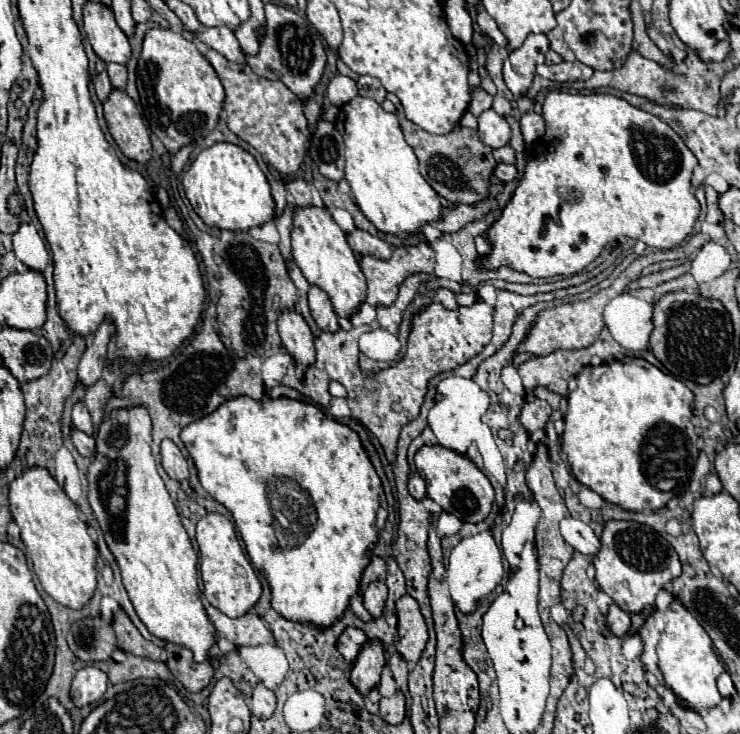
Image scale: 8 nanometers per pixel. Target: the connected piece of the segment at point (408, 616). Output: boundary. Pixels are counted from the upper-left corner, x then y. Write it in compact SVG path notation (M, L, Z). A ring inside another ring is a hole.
M411 596L397 600L397 636L393 646L401 658L409 664L417 664L427 638L427 626L417 608L417 602Z

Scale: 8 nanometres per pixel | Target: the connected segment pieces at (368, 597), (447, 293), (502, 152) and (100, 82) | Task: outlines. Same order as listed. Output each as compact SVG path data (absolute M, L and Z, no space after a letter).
M369 582L367 590L363 592L363 604L365 604L365 608L369 610L369 614L373 618L381 616L385 600L387 600L387 586L385 586L385 582Z
M437 288L437 300L445 306L445 308L457 308L457 302L455 302L455 296L453 296L453 292L451 290L447 290L447 288Z
M501 146L493 150L493 158L497 162L505 162L505 164L515 164L515 152L511 146Z
M103 70L103 72L99 72L99 76L93 80L93 86L95 86L95 92L97 92L99 100L103 102L103 100L107 98L109 90L111 90L111 82L109 82L109 76L107 76L107 72L105 72L105 70Z

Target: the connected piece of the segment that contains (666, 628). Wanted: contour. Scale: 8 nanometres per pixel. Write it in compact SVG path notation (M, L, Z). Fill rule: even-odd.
M673 602L667 610L655 610L645 620L639 636L645 644L641 654L645 670L653 672L659 680L663 676L663 684L669 686L681 700L685 700L689 708L705 710L721 702L715 680L723 672L723 662L713 648L709 634L685 606Z

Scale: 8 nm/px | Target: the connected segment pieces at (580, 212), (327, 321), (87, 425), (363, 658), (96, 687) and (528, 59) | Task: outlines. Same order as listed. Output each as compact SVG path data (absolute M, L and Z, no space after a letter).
M547 92L545 94L545 102L543 102L543 120L545 120L545 134L535 142L535 152L533 156L527 160L523 178L519 180L513 196L509 198L509 202L505 204L505 208L501 210L501 216L487 228L487 236L485 240L491 246L491 252L485 256L477 258L477 264L481 270L497 270L501 266L509 266L517 272L525 272L531 278L553 278L553 276L573 276L577 272L581 272L585 266L589 266L603 250L607 240L615 240L619 236L629 236L633 240L641 240L647 246L655 246L655 248L673 248L677 244L681 244L685 240L685 236L693 230L693 224L699 216L699 202L697 198L691 194L691 172L697 164L697 158L691 154L691 150L683 144L683 140L657 116L631 106L629 102L625 102L623 98L617 98L613 94L567 94L567 92Z
M313 286L309 288L309 310L311 310L311 316L315 318L317 326L323 330L323 332L337 332L339 330L339 324L337 324L337 314L331 306L331 300L327 296L327 292L323 292L321 288Z
M77 402L73 406L73 426L83 430L83 432L89 432L93 434L93 422L91 422L91 414L87 410L87 406L83 402Z
M377 638L367 640L359 650L359 656L355 658L353 670L351 670L351 680L353 684L357 684L357 690L361 694L367 694L371 688L379 684L383 666L385 666L383 642Z
M85 666L73 678L71 698L73 698L75 706L81 708L81 706L97 702L105 694L107 686L109 686L109 678L101 668Z
M529 34L527 40L523 42L521 48L513 50L509 54L509 60L503 66L503 76L505 76L505 84L507 88L517 96L517 94L525 94L527 88L531 86L531 80L535 76L535 66L541 64L545 60L545 52L549 50L549 40L545 34Z

